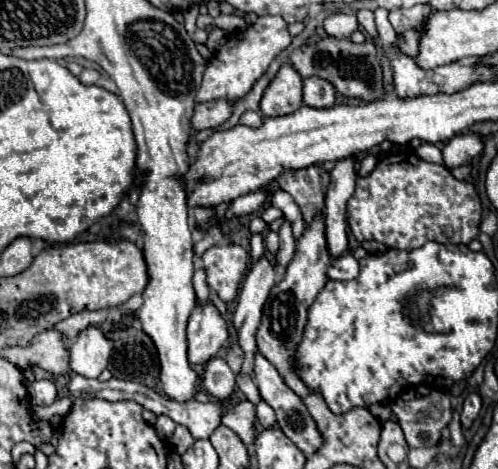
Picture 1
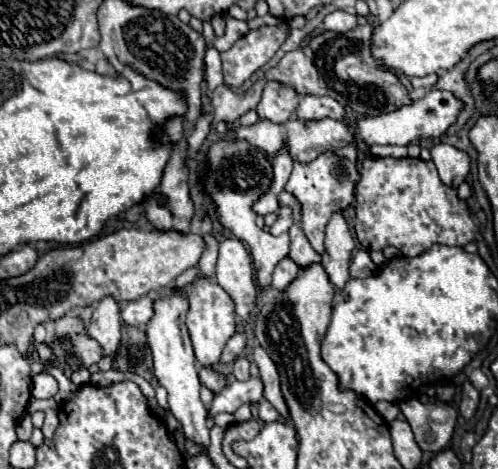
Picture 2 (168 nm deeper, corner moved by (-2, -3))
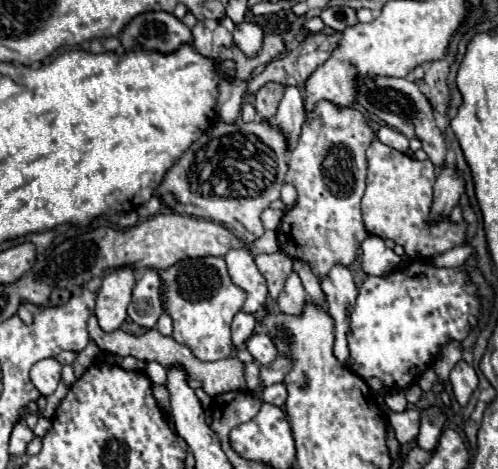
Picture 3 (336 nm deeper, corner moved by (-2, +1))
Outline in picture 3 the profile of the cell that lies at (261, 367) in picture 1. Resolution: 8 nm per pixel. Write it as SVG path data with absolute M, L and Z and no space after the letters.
M256 333L256 335L252 335L252 337L248 339L248 343L246 343L246 349L252 353L252 357L254 357L260 365L270 365L270 363L276 359L276 355L278 355L276 347L272 345L272 341L270 341L270 337L268 337L266 333Z

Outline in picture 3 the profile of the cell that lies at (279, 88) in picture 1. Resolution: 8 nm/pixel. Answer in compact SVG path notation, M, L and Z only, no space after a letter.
M266 83L256 93L254 107L256 107L258 115L262 119L266 119L266 121L272 121L272 117L276 115L276 107L278 107L282 95L284 95L284 85L280 85L280 83Z

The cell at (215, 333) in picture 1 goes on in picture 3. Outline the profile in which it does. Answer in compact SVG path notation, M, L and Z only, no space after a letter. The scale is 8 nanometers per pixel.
M222 257L184 259L162 273L162 283L168 285L166 311L174 321L172 337L188 345L200 361L218 361L232 355L230 323L244 305L244 291L232 285Z

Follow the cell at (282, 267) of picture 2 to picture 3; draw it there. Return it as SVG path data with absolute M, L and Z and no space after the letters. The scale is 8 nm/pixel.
M292 271L288 277L286 277L286 285L284 285L284 291L282 295L278 297L278 307L280 311L284 313L300 313L300 309L304 307L308 295L304 293L304 287L302 287L302 281L300 277Z

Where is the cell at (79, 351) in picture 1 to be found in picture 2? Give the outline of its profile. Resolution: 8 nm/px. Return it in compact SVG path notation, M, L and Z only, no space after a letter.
M104 297L98 307L94 309L94 315L88 325L88 335L98 339L98 343L104 349L104 357L98 363L102 371L112 369L112 353L116 351L120 343L120 305L114 297Z

